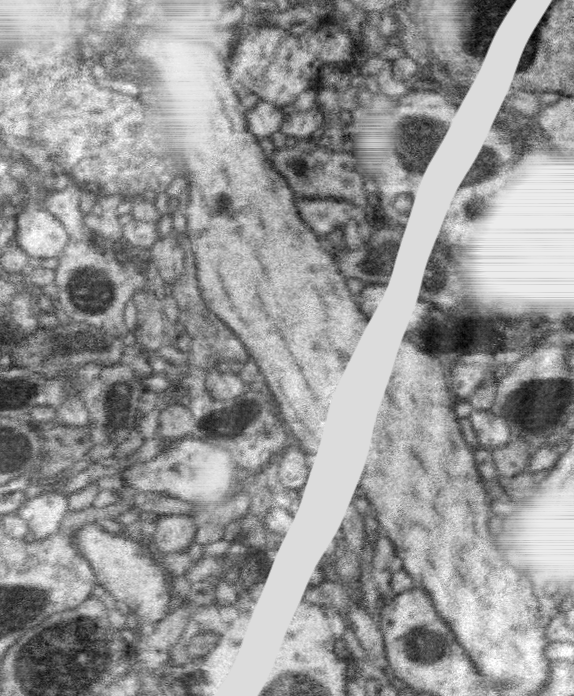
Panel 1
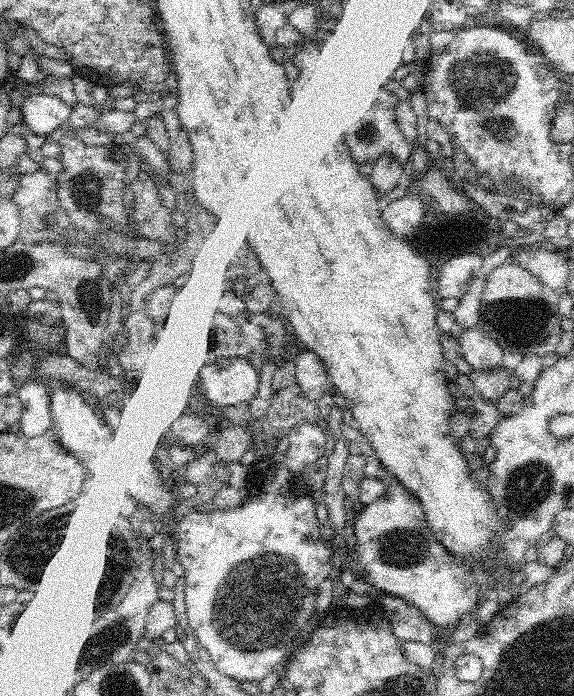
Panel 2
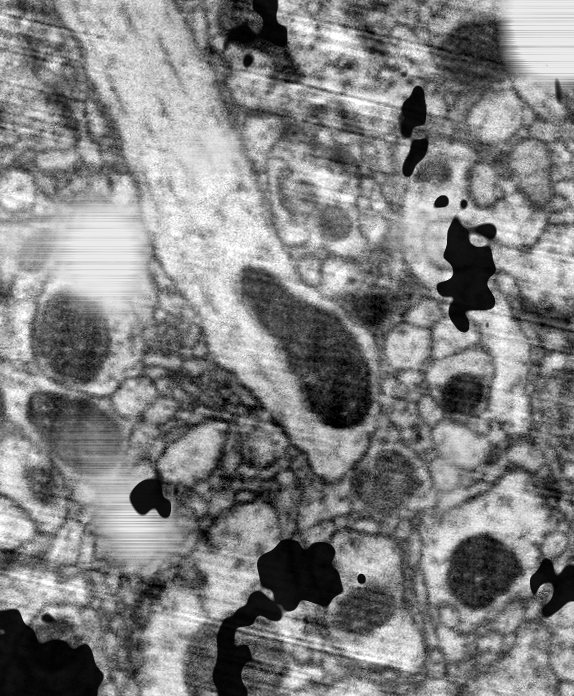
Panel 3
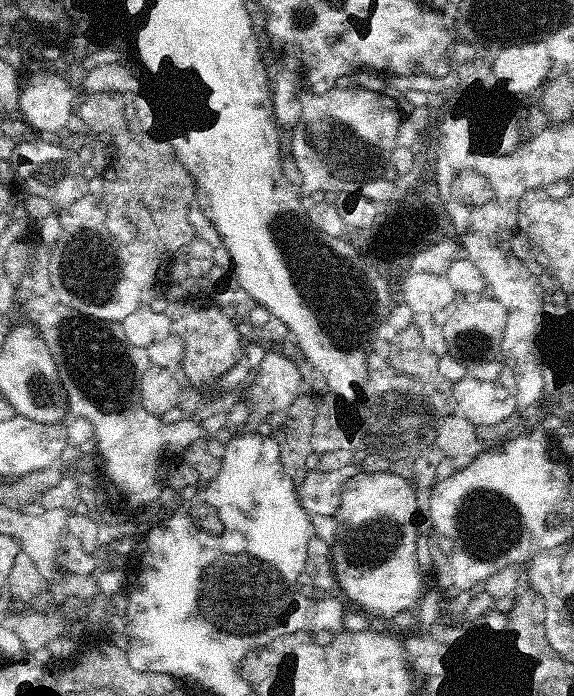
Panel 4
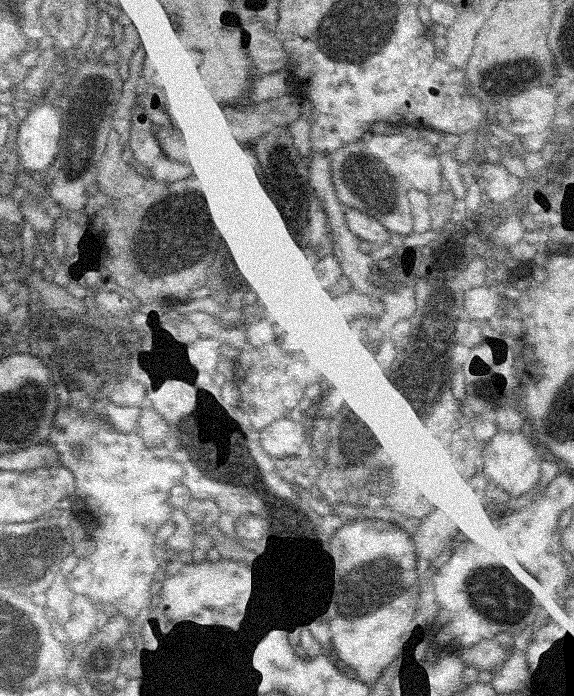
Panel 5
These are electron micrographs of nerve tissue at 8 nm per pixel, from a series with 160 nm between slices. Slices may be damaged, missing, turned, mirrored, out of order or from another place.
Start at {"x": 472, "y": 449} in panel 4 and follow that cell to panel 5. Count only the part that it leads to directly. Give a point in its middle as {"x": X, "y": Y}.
{"x": 436, "y": 529}

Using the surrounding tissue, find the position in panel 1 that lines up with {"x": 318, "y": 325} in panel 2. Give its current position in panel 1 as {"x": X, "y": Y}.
{"x": 299, "y": 410}

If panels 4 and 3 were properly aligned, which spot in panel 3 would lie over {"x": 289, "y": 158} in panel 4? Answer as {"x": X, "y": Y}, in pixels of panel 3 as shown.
{"x": 261, "y": 222}

